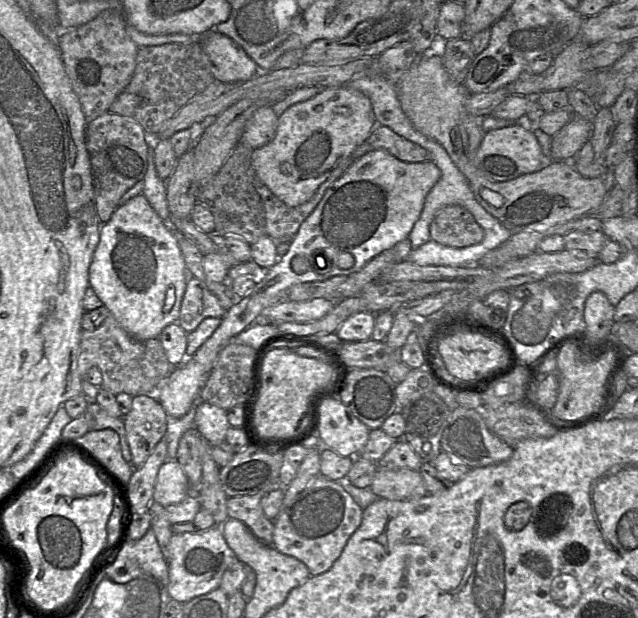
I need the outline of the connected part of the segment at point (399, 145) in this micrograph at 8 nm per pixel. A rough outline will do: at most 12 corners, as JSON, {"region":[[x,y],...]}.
{"region":[[376,125],[352,154],[352,162],[367,152],[386,150],[401,161],[430,160],[429,152]]}

